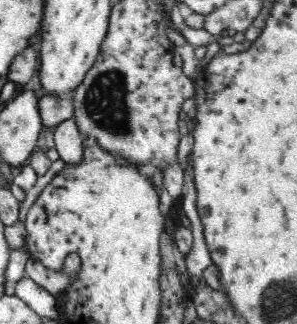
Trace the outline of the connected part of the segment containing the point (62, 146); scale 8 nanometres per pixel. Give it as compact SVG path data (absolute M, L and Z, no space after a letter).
M66 119L54 131L55 148L64 165L78 165L84 157L82 134L73 119Z

